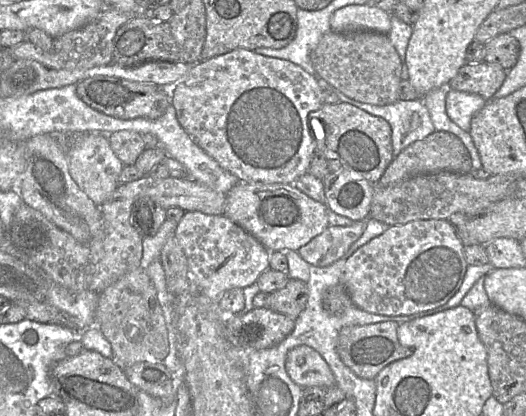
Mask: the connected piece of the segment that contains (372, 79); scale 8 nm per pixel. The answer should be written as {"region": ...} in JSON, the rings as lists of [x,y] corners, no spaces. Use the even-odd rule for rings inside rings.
{"region":[[[369,30],[325,34],[310,52],[319,78],[347,97],[372,105],[388,105],[400,100],[402,63],[388,34]]]}

